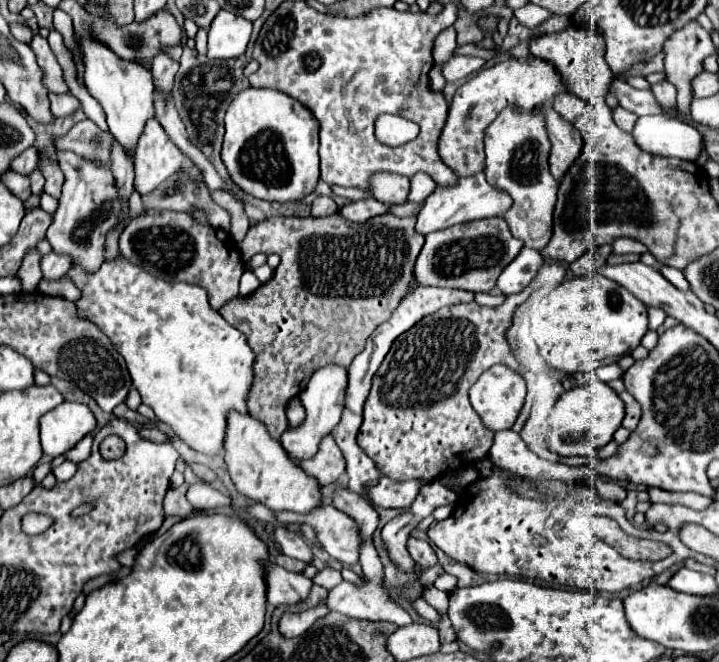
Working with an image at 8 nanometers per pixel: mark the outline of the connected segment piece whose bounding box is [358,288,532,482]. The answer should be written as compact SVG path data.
M530 288L506 296L502 306L480 306L478 302L446 306L436 314L422 318L414 328L398 336L386 354L382 366L378 368L370 396L364 404L364 422L358 432L358 446L376 460L378 468L392 480L432 480L434 476L442 476L444 472L472 466L474 462L488 456L488 450L494 442L494 432L484 426L478 412L472 408L468 400L468 392L472 384L480 378L482 372L492 368L492 364L506 364L508 368L520 372L526 380L530 380L526 368L518 364L512 356L504 332L510 326L514 310L530 296Z

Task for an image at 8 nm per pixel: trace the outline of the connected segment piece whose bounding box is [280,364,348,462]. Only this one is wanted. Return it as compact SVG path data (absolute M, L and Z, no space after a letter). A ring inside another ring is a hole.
M328 364L328 366L322 366L318 372L314 372L306 390L300 392L300 400L308 416L296 430L286 430L280 438L280 444L296 462L302 458L314 456L318 452L320 438L332 432L332 428L338 424L346 406L346 388L348 388L348 368L342 368L340 364Z

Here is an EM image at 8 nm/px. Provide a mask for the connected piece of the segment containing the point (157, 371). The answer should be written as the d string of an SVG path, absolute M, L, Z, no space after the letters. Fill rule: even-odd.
M124 258L104 262L94 274L84 274L80 268L74 268L68 272L68 276L82 290L82 300L76 302L80 316L92 320L110 336L128 364L134 388L140 392L142 402L154 410L156 418L168 424L172 432L192 450L206 456L224 454L228 412L234 410L248 414L248 396L254 384L256 354L246 344L246 336L210 308L206 290L196 284L158 280Z

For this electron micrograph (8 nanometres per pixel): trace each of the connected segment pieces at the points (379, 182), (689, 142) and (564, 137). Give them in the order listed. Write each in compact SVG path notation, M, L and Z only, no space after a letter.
M380 172L372 180L372 194L384 204L404 204L410 194L410 178Z
M640 116L632 134L644 152L674 156L690 162L698 156L698 148L702 144L696 128L680 124L678 118L666 116Z
M550 104L542 106L542 110L546 112L546 124L548 124L550 142L552 142L550 172L554 180L560 182L562 176L568 172L568 168L574 164L574 160L578 160L578 154L582 154L584 140L570 122L562 120L562 116L554 112Z

